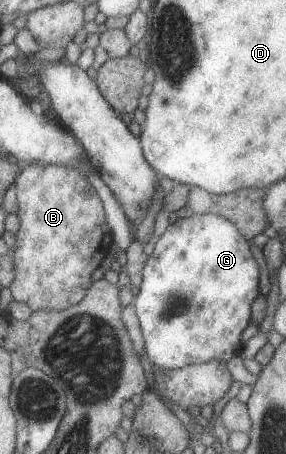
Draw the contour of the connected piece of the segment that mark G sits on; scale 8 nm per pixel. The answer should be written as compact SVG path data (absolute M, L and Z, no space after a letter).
M188 213L185 218L179 218L176 222L169 225L167 230L165 230L165 234L157 240L153 254L148 256L141 278L139 294L136 296L133 306L144 337L145 352L153 367L161 368L161 370L181 369L185 366L208 361L230 362L231 359L239 355L242 349L241 334L252 322L251 305L260 296L260 278L259 264L257 264L257 260L253 258L251 246L249 242L243 238L243 234L233 226L233 222L229 222L227 218L211 213Z

